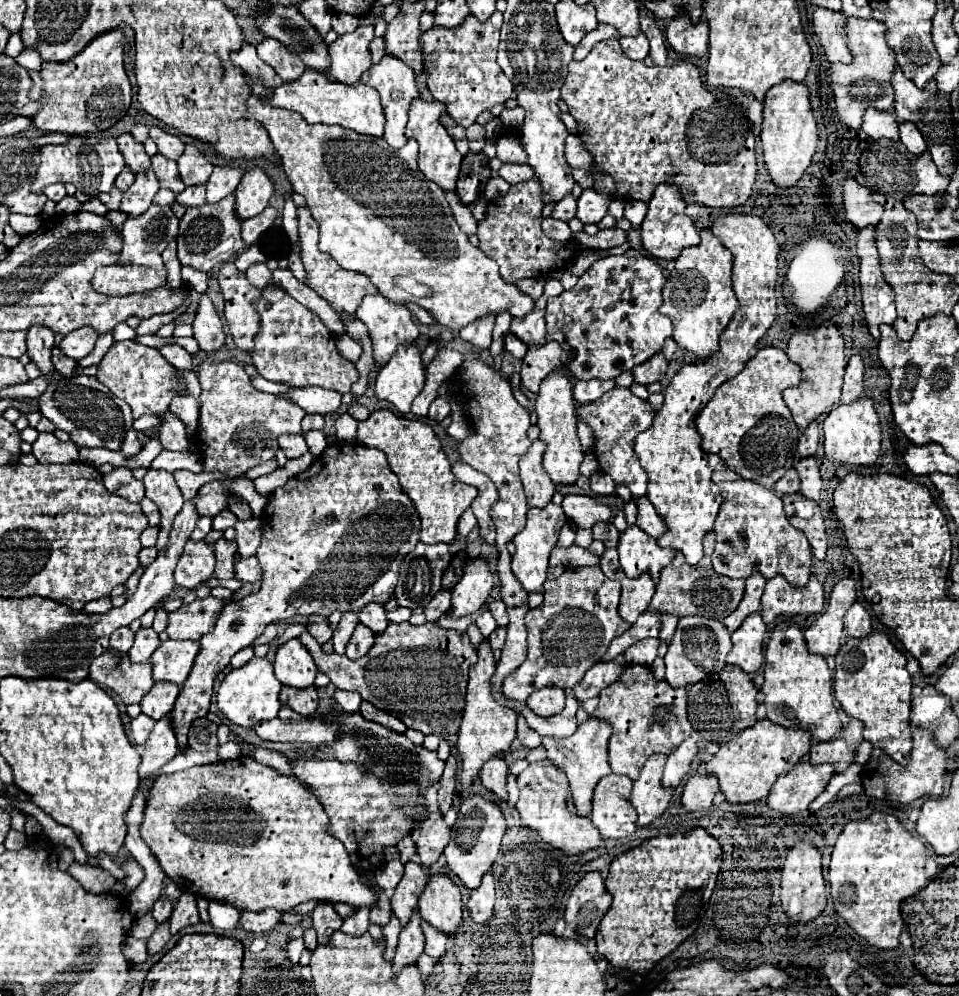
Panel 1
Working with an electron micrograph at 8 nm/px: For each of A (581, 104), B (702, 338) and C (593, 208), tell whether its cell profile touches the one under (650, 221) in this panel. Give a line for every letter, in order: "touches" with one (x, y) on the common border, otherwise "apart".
A: touches (673, 184)
B: touches (691, 245)
C: apart

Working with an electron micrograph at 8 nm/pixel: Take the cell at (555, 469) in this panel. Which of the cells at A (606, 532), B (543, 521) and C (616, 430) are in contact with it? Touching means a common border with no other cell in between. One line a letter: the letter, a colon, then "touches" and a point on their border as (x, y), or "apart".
A: apart
B: apart
C: touches (575, 413)

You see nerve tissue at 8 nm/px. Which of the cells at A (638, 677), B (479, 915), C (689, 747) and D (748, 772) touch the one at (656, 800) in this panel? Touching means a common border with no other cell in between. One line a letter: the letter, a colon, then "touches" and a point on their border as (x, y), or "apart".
A: touches (646, 760)
B: apart
C: touches (662, 774)
D: apart

